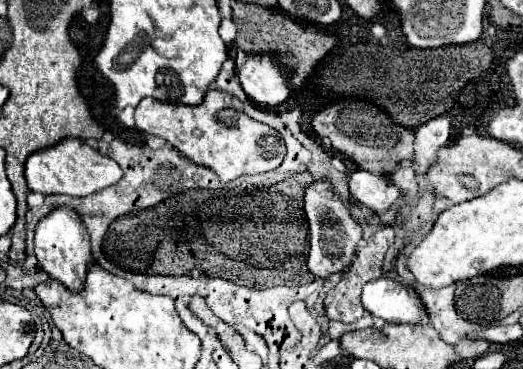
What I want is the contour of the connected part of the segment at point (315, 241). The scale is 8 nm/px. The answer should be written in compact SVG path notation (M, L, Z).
M317 181L305 189L305 213L309 221L309 255L307 267L317 279L325 279L331 273L345 271L355 255L355 245L361 239L361 227L351 217L349 209L341 201L339 193L331 187L329 181Z

